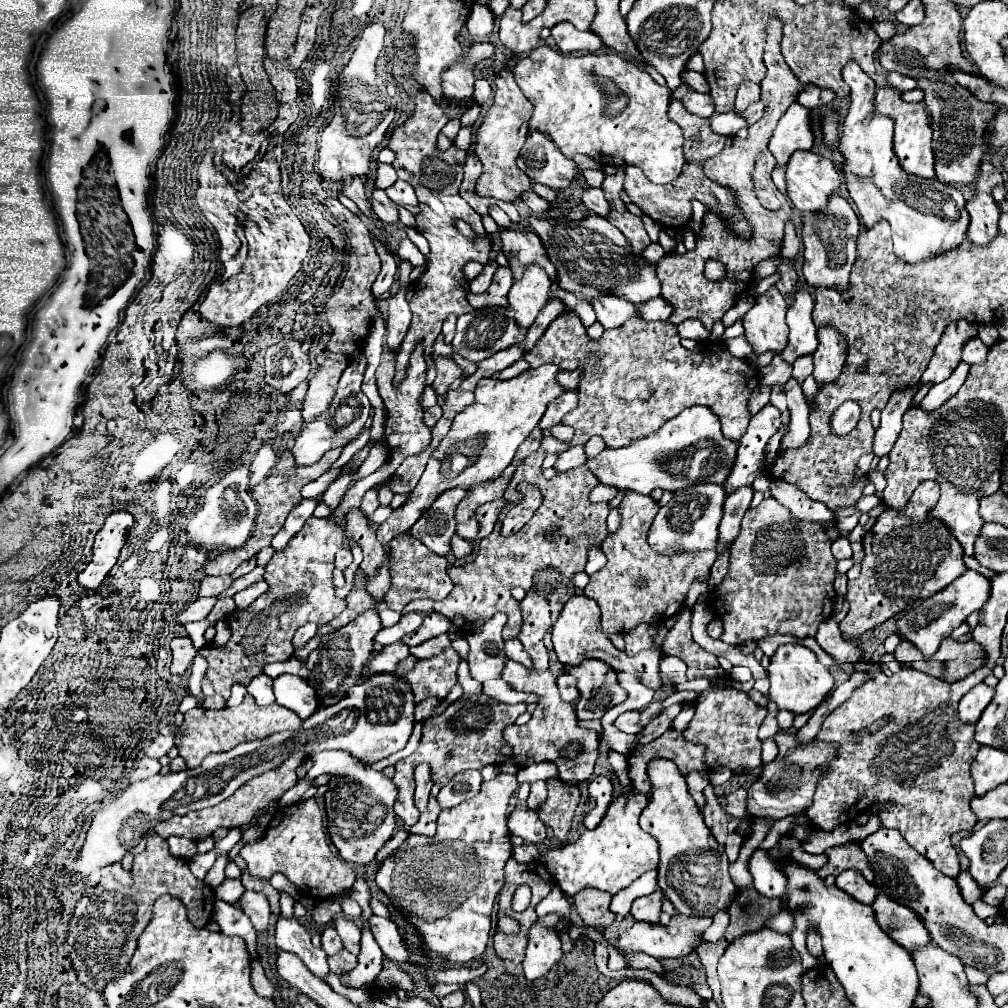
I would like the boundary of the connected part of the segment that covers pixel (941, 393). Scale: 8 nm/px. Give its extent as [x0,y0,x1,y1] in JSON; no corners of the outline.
[919,362,969,410]

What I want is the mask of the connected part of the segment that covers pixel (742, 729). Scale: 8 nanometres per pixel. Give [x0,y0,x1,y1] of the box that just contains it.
[683,688,767,770]

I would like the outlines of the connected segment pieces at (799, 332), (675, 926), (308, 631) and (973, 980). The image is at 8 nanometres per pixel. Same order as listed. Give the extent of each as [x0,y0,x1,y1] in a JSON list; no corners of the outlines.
[[781,290,817,364],[617,914,711,958],[293,624,317,650],[965,966,989,984]]

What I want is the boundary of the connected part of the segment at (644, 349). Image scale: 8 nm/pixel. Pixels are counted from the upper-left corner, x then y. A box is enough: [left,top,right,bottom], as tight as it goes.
[522,312,759,454]

